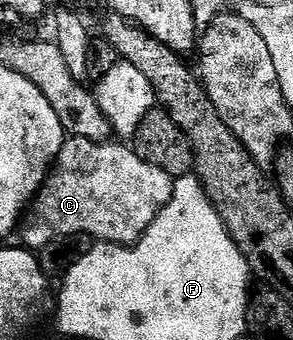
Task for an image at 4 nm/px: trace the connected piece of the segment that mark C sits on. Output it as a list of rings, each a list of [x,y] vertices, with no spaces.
[[[71,136],[63,144],[56,161],[56,167],[42,183],[42,189],[34,197],[24,216],[24,227],[21,229],[21,243],[31,250],[47,248],[54,240],[63,236],[88,234],[95,241],[108,244],[133,246],[146,233],[148,226],[158,217],[158,211],[174,197],[175,177],[168,175],[160,166],[144,162],[133,147],[107,142],[97,144],[88,142],[88,138]]]

